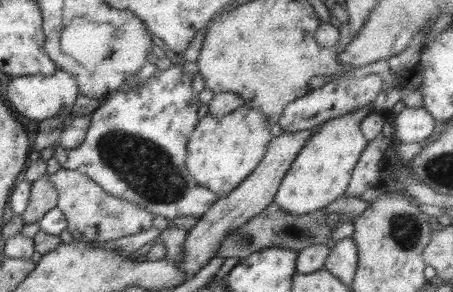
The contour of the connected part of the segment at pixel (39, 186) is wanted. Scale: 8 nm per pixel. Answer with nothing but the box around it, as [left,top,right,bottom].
[22,174,58,223]

